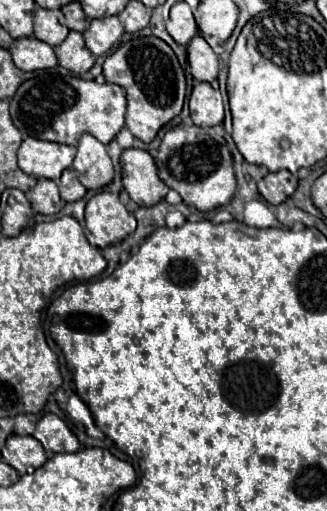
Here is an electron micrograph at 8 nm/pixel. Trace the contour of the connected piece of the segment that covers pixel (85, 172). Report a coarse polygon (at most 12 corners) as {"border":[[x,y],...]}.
{"border":[[92,134],[78,142],[74,170],[88,190],[112,182],[106,146]]}

